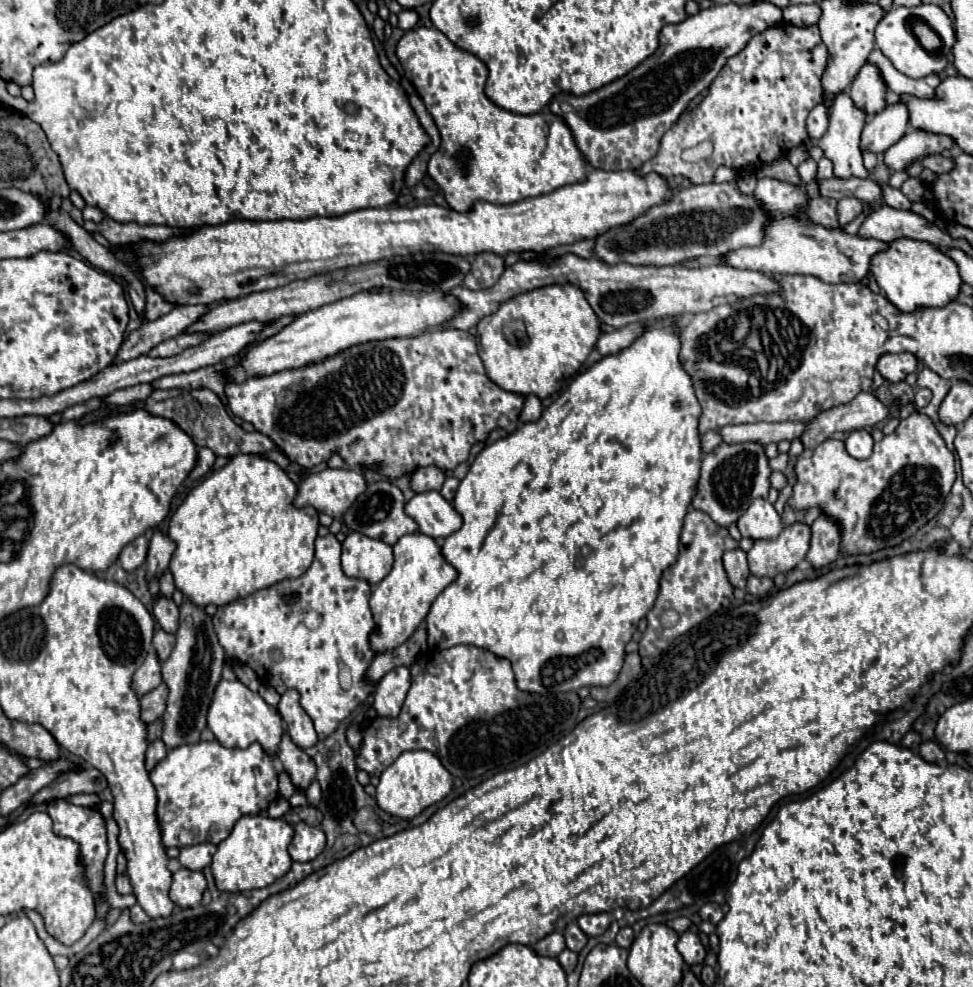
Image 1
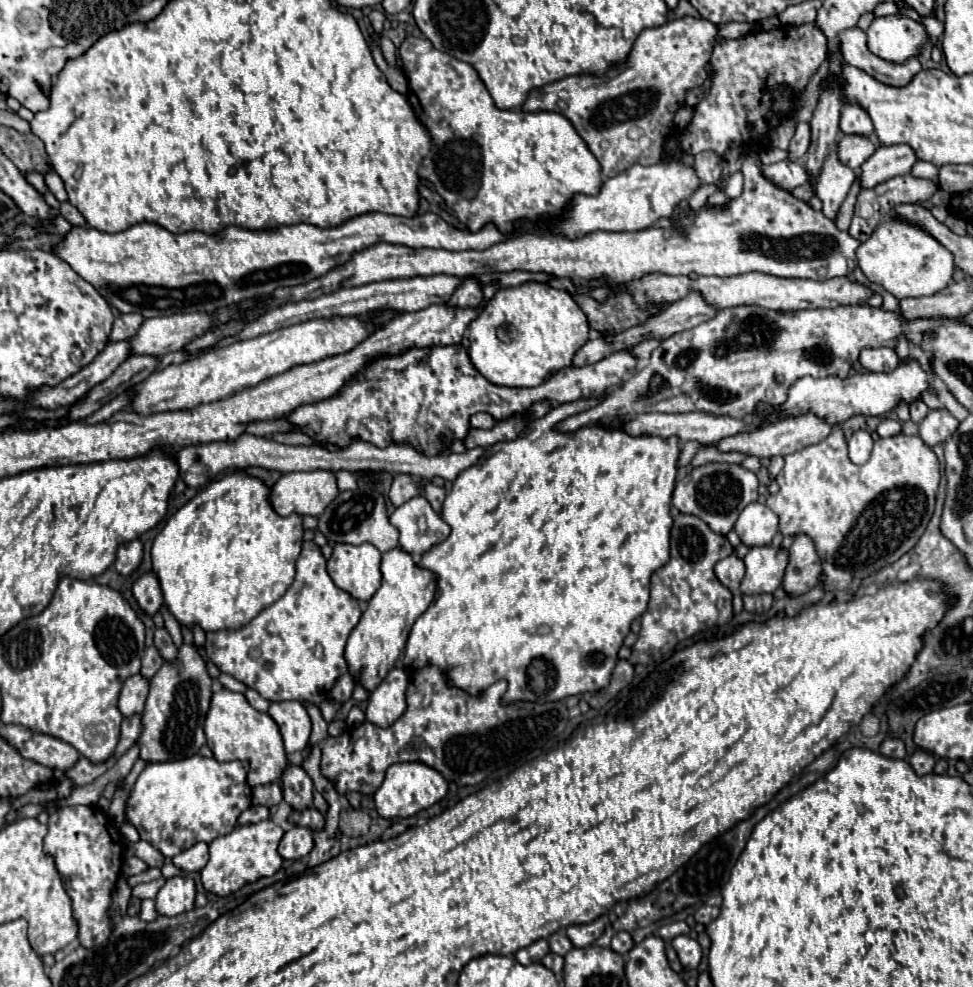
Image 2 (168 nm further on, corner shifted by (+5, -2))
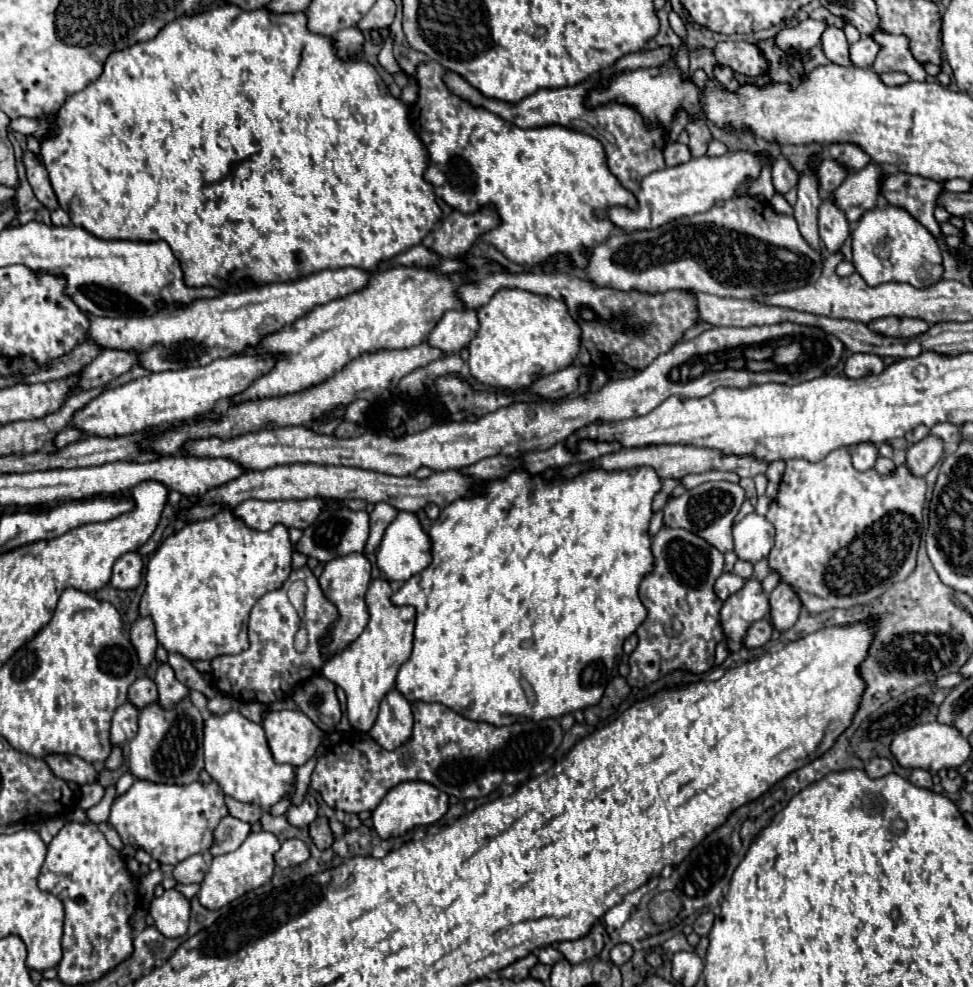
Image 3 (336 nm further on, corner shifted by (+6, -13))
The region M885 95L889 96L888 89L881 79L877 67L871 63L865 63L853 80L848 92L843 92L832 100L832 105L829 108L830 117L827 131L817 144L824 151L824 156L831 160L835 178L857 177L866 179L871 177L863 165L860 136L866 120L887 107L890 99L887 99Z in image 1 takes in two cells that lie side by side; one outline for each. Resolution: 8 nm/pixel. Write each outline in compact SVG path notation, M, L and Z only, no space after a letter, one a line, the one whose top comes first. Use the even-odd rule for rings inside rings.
M865 63L861 67L848 89L848 94L855 107L864 111L868 118L883 111L890 102L890 99L885 97L889 96L887 86L881 79L877 67L871 63Z
M843 92L832 100L829 114L827 131L817 144L824 151L824 156L831 160L833 176L839 179L870 178L870 173L863 165L862 151L860 151L860 136L868 116L855 107L848 92Z

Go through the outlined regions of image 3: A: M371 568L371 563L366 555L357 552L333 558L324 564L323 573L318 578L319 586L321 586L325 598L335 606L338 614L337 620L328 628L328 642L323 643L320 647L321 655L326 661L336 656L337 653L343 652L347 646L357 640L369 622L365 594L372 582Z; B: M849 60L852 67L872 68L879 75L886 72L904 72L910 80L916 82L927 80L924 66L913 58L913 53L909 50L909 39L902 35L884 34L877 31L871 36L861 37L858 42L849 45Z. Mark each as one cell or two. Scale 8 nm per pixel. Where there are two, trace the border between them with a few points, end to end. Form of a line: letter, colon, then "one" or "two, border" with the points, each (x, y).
A: one
B: two, border (872, 36), (872, 39), (878, 45), (878, 51), (871, 64), (872, 67)

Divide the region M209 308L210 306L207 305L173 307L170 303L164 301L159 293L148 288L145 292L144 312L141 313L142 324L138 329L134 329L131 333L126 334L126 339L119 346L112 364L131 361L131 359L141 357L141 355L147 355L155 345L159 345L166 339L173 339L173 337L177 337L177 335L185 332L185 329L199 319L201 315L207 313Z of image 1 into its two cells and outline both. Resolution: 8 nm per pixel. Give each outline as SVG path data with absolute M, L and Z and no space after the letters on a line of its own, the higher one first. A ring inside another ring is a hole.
M148 288L145 292L144 312L141 313L141 321L155 321L155 319L170 313L172 309L174 307L170 303L167 303L167 301L164 301L159 293Z
M207 305L174 307L170 313L155 321L142 322L138 329L126 334L126 339L119 346L112 364L131 361L141 355L147 355L155 345L185 332L185 329L201 315L207 313L209 308L210 306Z

